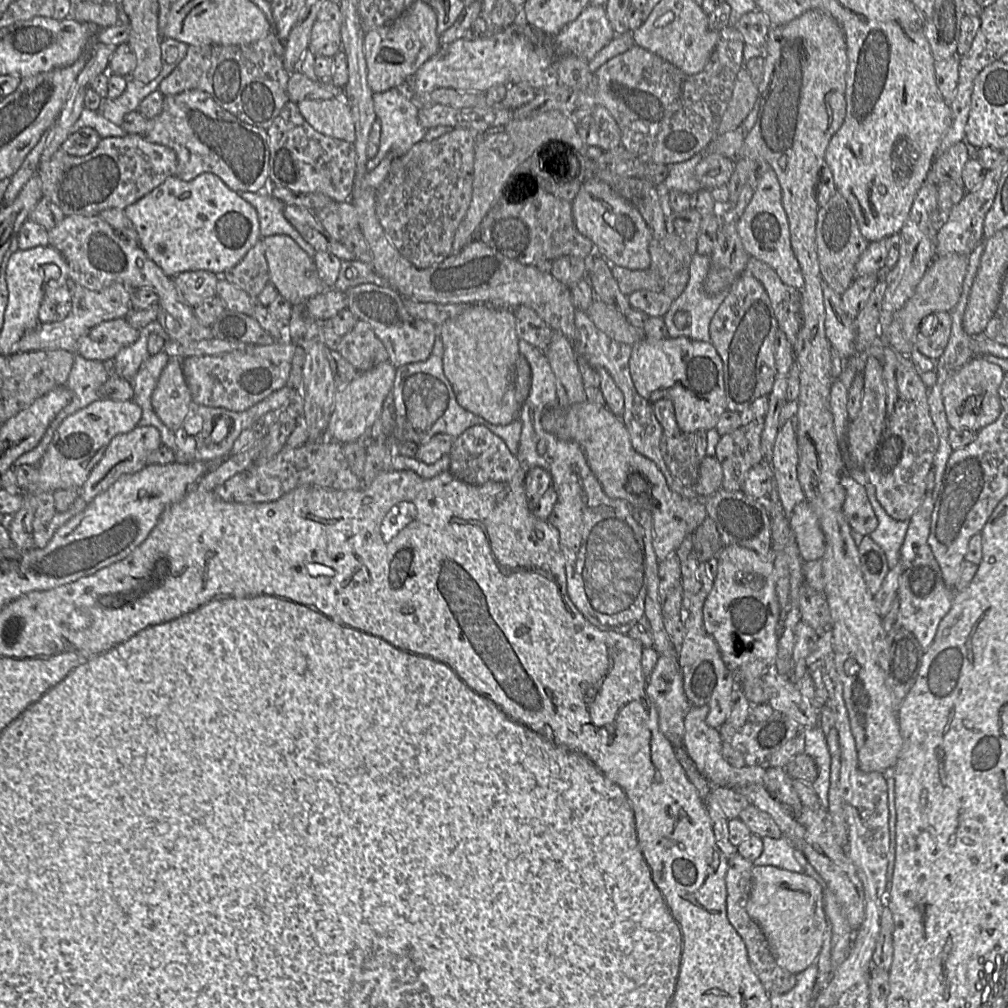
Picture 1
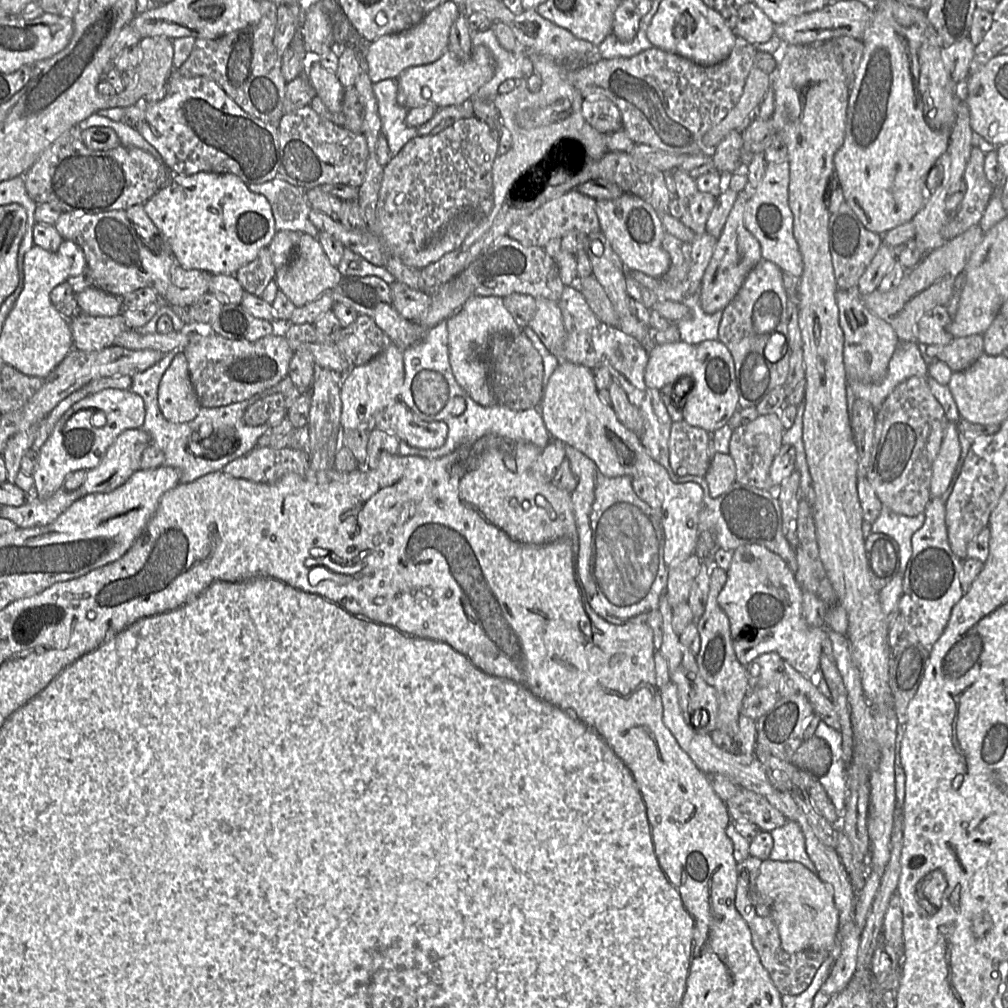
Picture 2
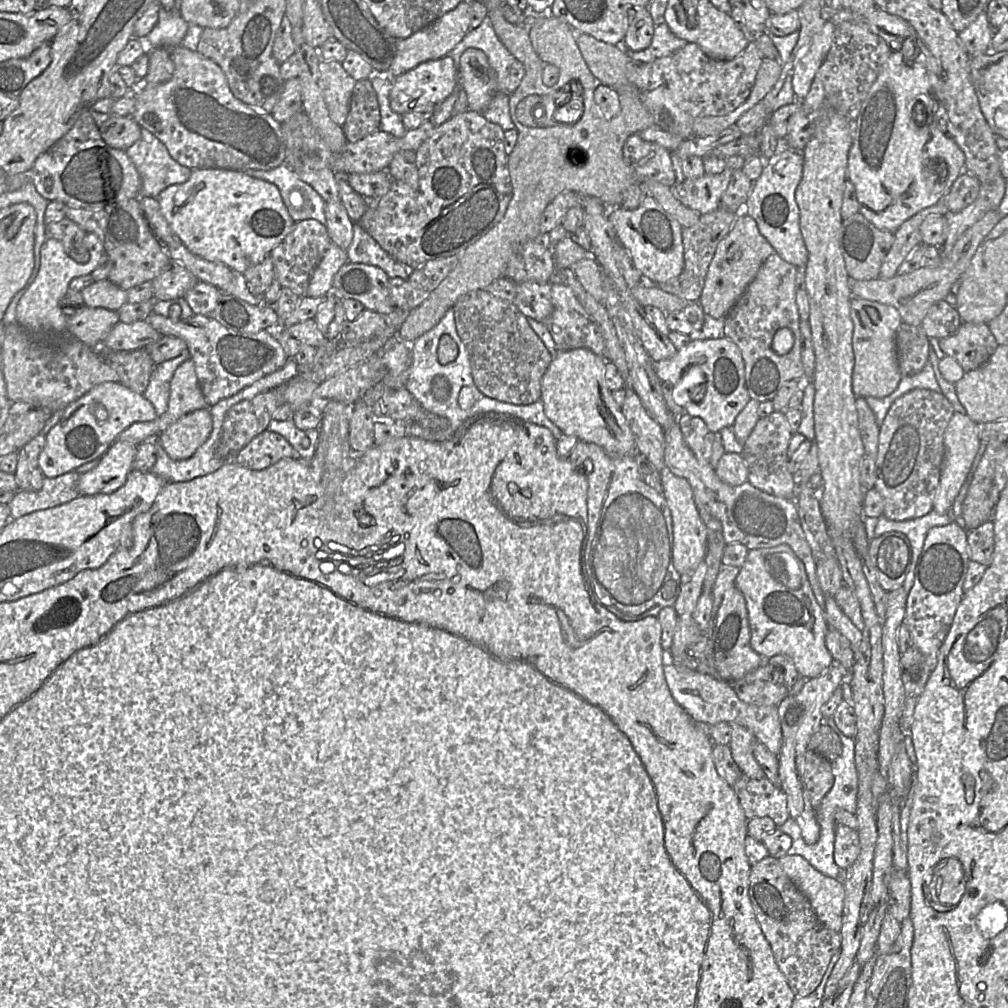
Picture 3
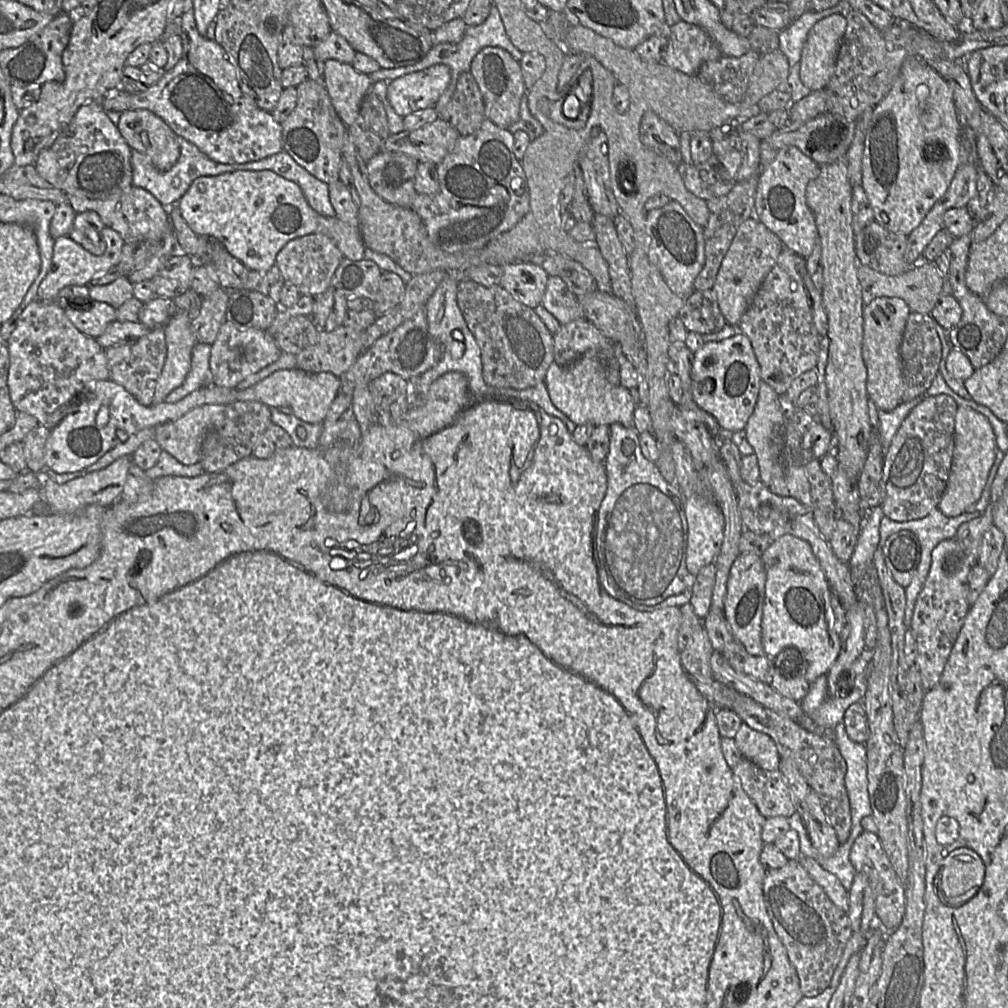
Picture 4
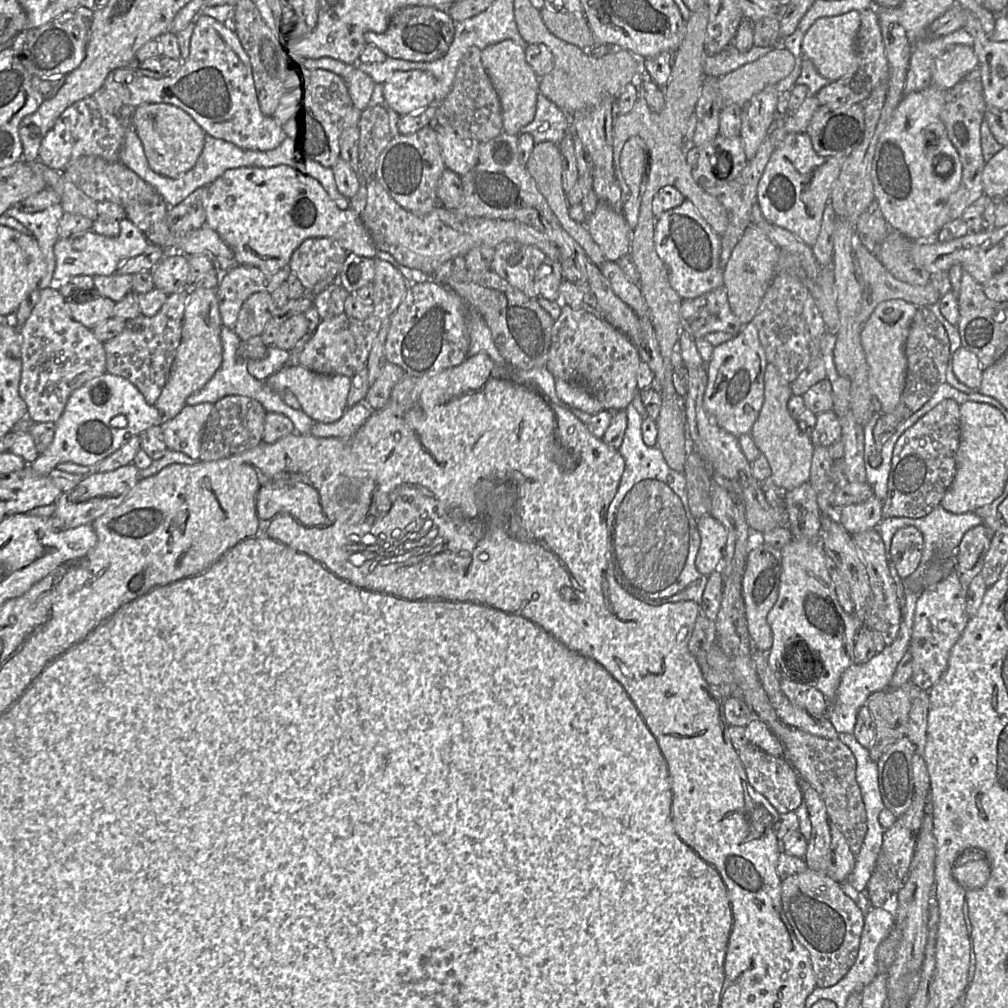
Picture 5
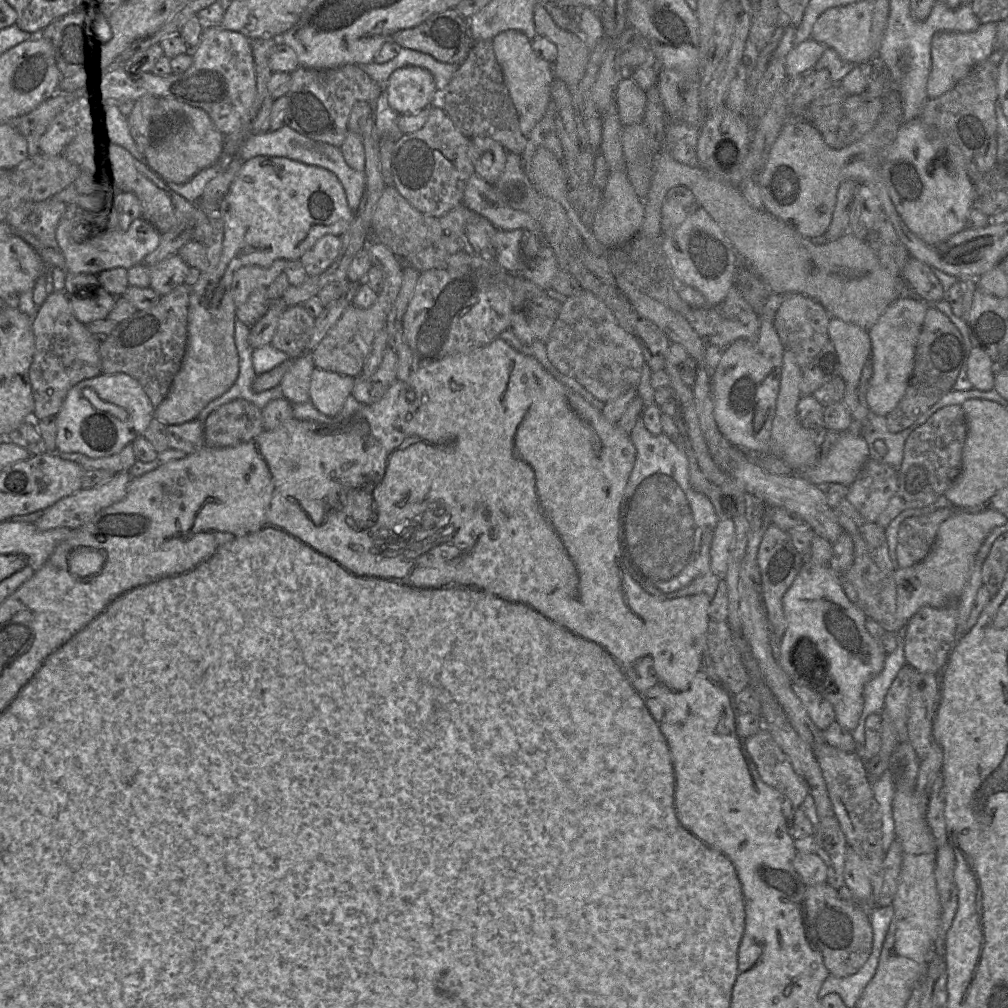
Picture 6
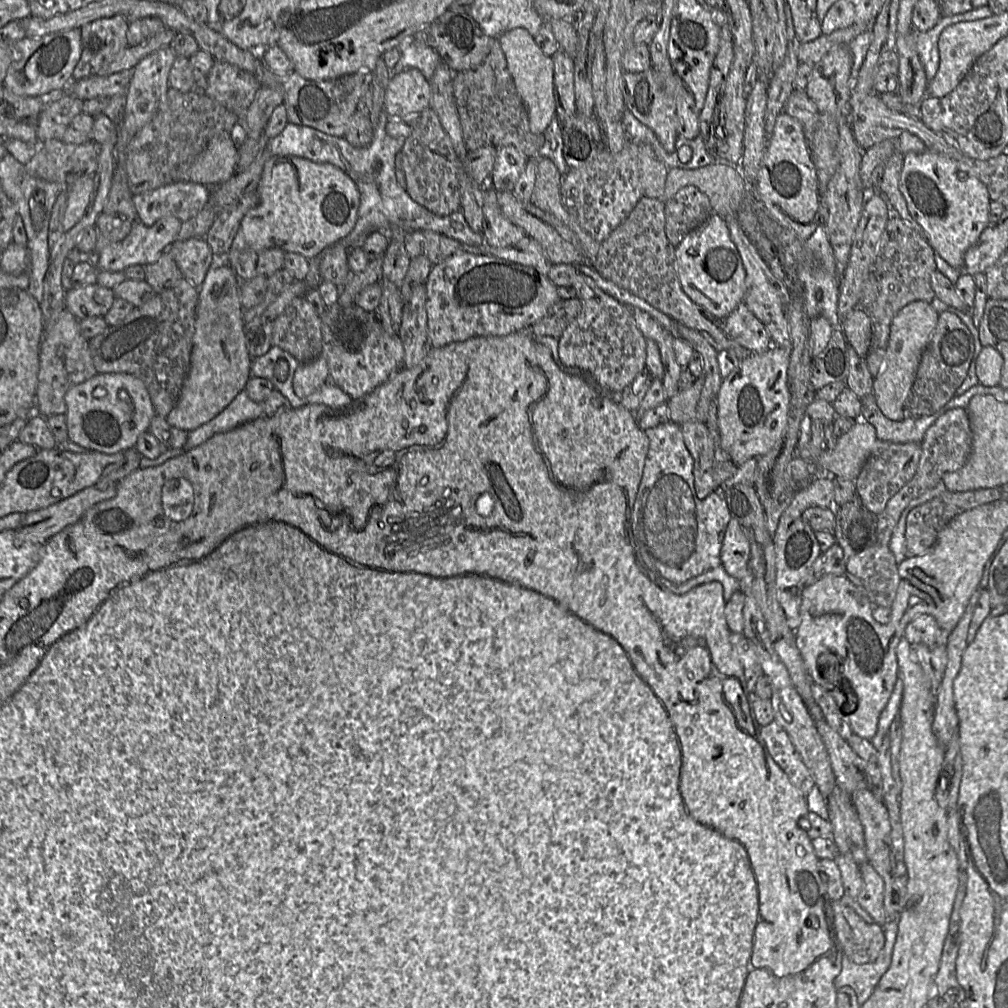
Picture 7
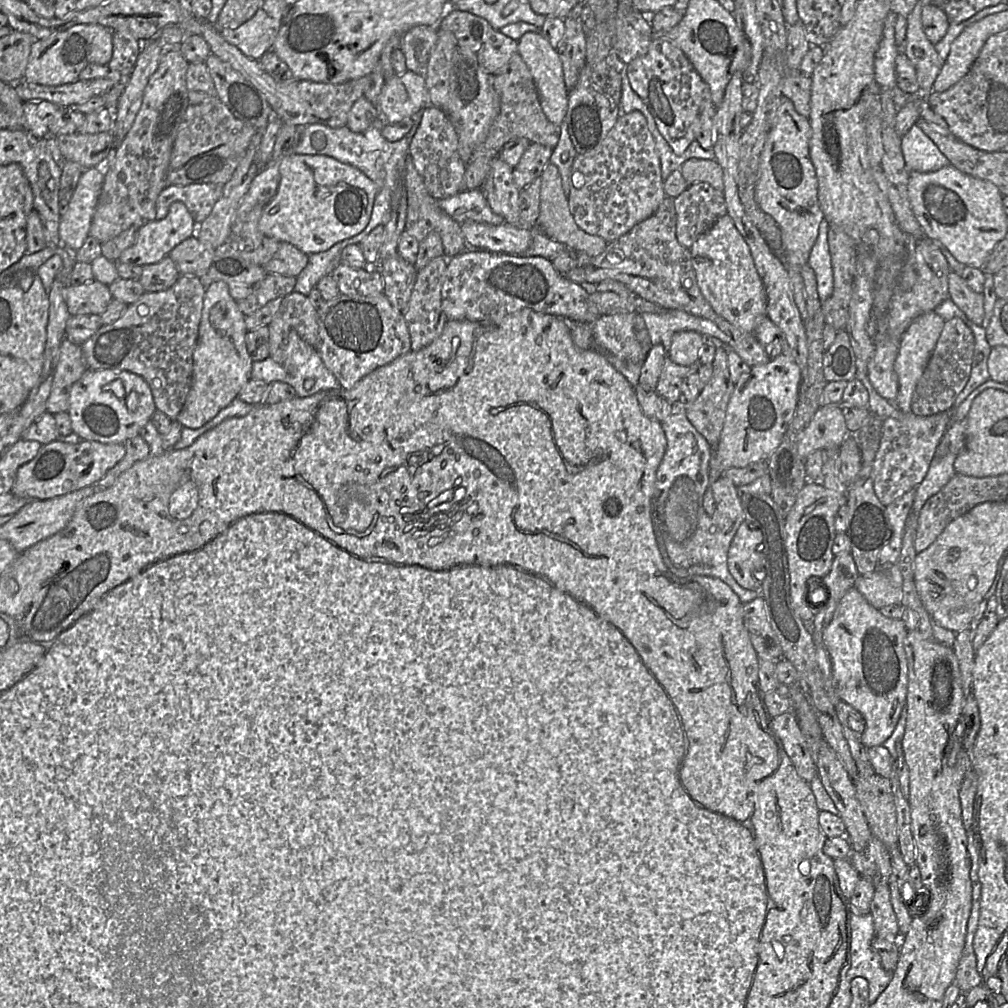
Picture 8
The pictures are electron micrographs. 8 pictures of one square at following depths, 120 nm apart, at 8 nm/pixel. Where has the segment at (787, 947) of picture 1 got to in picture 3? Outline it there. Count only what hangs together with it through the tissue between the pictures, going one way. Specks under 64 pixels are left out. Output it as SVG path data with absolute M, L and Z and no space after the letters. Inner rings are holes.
M784 855L779 864L788 878L809 901L818 919L830 930L840 932L843 923L843 882L815 869L800 855Z

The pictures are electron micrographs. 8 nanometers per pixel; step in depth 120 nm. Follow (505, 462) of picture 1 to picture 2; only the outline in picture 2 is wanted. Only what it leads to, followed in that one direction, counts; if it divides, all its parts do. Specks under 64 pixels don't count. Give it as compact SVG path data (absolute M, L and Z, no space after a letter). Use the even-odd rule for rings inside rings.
M400 400L376 413L372 425L375 429L395 435L412 447L424 450L442 447L449 432L444 422L425 422Z

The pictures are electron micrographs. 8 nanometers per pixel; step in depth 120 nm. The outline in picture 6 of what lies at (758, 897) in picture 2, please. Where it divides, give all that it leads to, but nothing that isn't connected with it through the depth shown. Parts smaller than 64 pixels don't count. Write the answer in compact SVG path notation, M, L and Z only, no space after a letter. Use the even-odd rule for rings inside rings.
M829 884L806 886L803 911L806 937L821 953L830 976L841 978L858 972L872 952L873 929L868 912L843 899Z

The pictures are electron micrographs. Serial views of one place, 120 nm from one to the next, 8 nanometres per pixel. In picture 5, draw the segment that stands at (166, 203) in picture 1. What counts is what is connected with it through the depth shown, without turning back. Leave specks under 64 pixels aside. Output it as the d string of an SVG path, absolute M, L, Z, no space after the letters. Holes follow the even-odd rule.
M286 166L240 167L225 171L207 186L204 209L205 225L216 231L231 248L239 265L254 266L268 273L287 267L293 251L312 237L332 237L347 253L366 258L375 258L378 252L359 213L351 208L339 209L319 180Z

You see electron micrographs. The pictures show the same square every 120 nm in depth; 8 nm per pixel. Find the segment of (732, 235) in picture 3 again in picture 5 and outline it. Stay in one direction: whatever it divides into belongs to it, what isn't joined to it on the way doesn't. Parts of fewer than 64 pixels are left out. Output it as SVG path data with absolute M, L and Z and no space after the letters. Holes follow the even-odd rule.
M751 223L735 245L723 270L723 286L733 313L741 323L750 323L775 275L779 248L757 225Z

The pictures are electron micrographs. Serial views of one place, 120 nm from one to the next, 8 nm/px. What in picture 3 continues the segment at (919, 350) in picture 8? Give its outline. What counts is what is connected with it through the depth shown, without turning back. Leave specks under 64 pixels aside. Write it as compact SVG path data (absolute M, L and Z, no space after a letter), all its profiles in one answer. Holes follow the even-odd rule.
M853 299L850 316L854 325L852 346L855 363L852 390L856 397L884 398L893 393L902 378L897 362L896 333L902 323L898 310L890 305L866 299Z

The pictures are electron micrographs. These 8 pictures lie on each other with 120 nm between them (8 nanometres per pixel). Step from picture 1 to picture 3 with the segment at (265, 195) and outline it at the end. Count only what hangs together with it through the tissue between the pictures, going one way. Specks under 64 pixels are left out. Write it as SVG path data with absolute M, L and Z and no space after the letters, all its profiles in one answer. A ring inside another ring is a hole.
M286 163L271 170L245 170L246 175L274 184L295 223L317 220L325 225L323 198Z

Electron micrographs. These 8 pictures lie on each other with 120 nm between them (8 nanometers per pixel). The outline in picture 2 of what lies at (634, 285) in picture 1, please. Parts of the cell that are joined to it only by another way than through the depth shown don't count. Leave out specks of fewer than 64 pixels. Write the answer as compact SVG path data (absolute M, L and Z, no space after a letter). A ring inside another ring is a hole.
M706 232L696 235L696 238L692 242L681 241L666 233L662 241L662 247L670 256L671 262L668 271L659 277L651 277L638 271L629 270L626 270L626 275L652 291L659 299L682 302L699 292L705 269L710 262L717 241L718 238Z

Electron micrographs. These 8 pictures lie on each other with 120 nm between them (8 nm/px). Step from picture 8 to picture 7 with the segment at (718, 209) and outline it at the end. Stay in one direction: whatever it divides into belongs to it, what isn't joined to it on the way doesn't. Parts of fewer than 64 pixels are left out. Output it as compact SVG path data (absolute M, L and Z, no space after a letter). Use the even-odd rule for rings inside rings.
M695 186L678 190L666 203L665 232L676 247L688 233L695 230L715 214L709 198Z

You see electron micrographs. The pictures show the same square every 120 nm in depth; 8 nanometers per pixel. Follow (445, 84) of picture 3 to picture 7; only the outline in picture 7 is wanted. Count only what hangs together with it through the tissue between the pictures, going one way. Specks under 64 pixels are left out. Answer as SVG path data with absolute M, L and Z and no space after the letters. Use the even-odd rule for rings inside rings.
M418 69L394 74L390 79L383 111L390 118L418 119L430 107L430 81Z

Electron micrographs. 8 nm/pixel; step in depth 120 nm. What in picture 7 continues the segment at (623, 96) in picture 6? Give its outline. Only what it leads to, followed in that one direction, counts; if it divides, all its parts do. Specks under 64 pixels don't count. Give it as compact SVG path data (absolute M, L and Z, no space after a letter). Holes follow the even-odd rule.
M652 69L640 73L625 71L622 77L622 90L626 109L656 133L668 152L677 151L676 141L679 132L677 129L675 90L680 86L685 85L678 75L672 74L670 78L659 82Z

